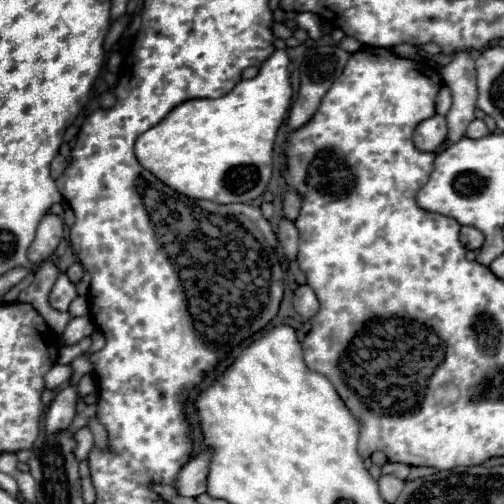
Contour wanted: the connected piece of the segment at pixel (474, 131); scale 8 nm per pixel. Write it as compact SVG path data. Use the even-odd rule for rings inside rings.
M474 119L474 121L468 125L468 129L466 129L466 137L470 137L470 139L480 139L480 137L486 137L488 133L490 133L490 131L488 131L486 123L480 121L480 119Z

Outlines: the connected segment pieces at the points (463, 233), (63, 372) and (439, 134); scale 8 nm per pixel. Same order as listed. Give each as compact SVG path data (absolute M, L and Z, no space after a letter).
M462 227L460 229L460 241L462 241L462 245L466 249L476 251L476 249L480 249L484 245L484 235L476 227Z
M56 363L56 365L52 366L52 369L46 373L46 389L56 389L58 385L62 385L68 377L72 375L72 369L70 369L70 365L60 365L60 363Z
M434 115L430 119L424 119L416 131L414 131L414 145L420 151L438 151L442 147L442 143L448 137L448 125L446 125L446 117L444 115Z

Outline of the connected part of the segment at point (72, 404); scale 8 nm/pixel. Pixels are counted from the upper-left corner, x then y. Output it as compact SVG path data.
M70 383L66 385L52 401L48 413L46 413L46 431L54 433L60 429L66 429L74 415L76 415L76 405L78 405L78 385Z

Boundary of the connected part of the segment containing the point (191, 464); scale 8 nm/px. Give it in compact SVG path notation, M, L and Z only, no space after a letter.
M202 451L192 461L188 461L182 471L178 473L178 479L174 481L174 487L178 495L184 497L198 497L206 491L206 475L208 475L208 459L210 453Z

